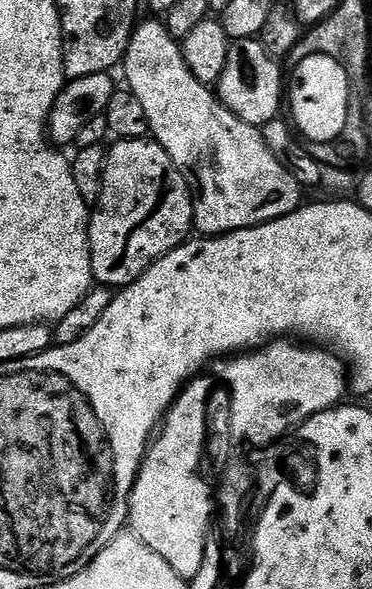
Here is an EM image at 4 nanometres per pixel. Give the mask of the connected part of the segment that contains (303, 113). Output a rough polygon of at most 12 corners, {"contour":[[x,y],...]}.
{"contour":[[307,56],[287,86],[302,139],[333,142],[351,113],[345,67]]}

